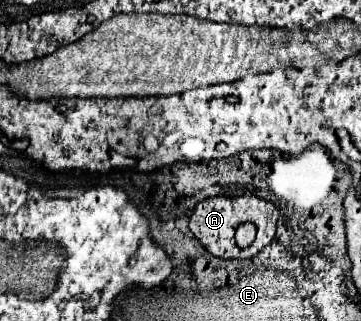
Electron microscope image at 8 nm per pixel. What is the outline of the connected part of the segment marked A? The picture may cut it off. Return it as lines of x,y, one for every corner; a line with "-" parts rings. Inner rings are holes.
215,196
215,198
207,198
203,202
199,202
189,218
189,228
195,234
195,238
215,256
219,258
253,258
257,252
261,252
275,236
275,224
277,224
279,212
277,208
267,202
261,200
257,196
239,196
239,198
225,198
225,196
-
243,222
255,222
257,226
257,238
249,248
239,248
235,244
235,230
239,224

